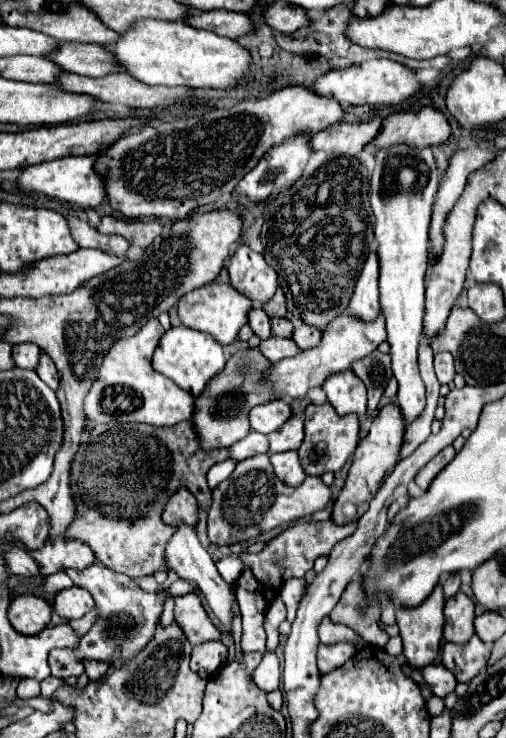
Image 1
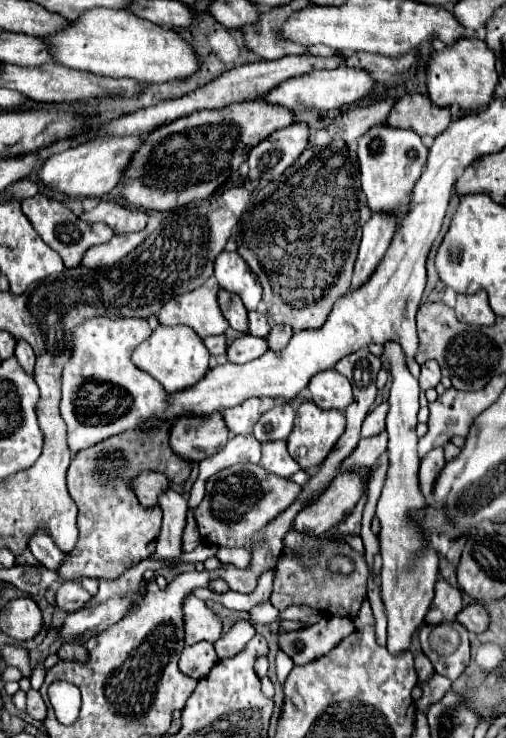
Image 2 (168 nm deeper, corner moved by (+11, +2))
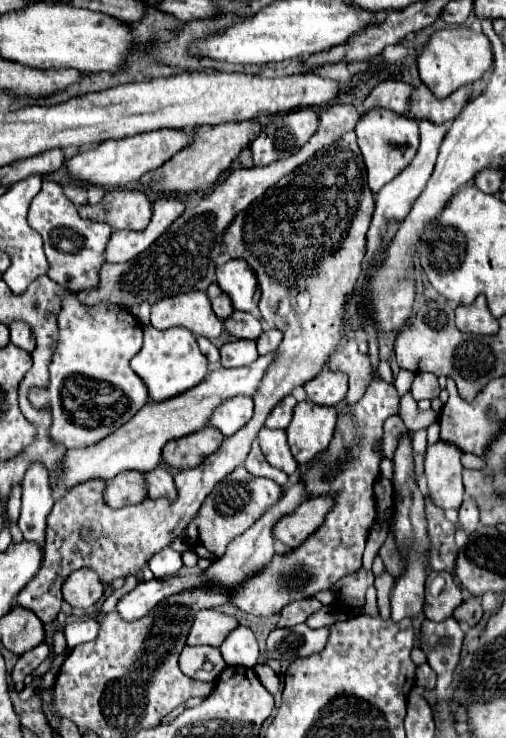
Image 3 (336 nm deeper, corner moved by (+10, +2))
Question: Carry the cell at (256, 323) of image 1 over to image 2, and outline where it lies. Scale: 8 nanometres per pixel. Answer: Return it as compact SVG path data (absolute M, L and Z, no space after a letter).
M221 289L221 291L219 291L219 305L221 305L221 311L223 311L225 319L229 321L229 325L231 325L235 331L247 333L247 329L249 329L247 309L245 309L245 305L241 303L239 295L233 295L233 293Z

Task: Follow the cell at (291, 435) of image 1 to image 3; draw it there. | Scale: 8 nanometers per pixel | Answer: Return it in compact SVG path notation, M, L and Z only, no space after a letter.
M286 395L286 397L272 409L272 413L268 415L266 427L270 427L270 429L286 429L288 423L290 423L290 419L292 419L292 409L294 409L294 405L296 405L294 395Z

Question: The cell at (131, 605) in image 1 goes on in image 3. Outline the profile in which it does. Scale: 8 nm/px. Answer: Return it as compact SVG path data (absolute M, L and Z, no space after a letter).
M32 463L22 479L22 513L18 519L18 527L24 539L32 543L42 543L46 539L46 515L54 505L50 495L48 471L42 463Z

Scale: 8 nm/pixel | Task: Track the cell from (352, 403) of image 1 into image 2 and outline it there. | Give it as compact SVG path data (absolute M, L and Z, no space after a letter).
M335 369L321 371L313 375L309 383L309 391L313 395L313 401L321 409L345 409L349 403L353 403L351 383Z

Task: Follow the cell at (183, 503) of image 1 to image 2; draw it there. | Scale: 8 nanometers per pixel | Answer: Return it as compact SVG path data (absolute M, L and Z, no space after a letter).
M145 471L133 481L133 489L135 489L139 503L145 509L151 509L151 507L159 505L159 495L169 489L169 479L161 473Z

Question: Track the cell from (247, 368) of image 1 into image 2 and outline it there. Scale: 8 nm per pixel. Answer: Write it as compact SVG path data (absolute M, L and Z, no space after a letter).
M215 411L205 417L185 415L179 417L171 427L173 451L183 459L195 463L217 453L221 447L225 447L227 439L229 439L229 429L225 425L221 411Z

